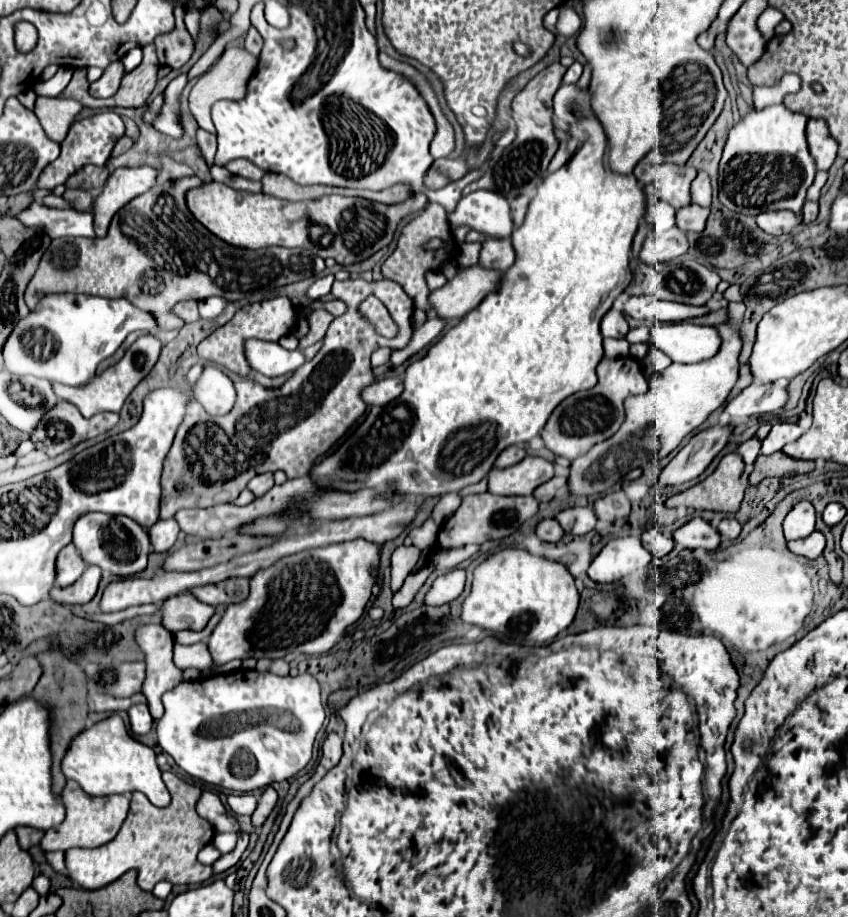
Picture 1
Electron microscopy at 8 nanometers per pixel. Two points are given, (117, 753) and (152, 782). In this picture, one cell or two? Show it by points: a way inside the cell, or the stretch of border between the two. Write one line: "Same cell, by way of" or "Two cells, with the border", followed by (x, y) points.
Same cell, by way of (135, 772)

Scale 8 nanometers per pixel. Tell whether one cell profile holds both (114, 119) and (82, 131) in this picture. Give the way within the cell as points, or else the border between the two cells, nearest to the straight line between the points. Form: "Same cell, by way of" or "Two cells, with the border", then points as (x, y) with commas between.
Same cell, by way of (107, 115), (84, 131)

